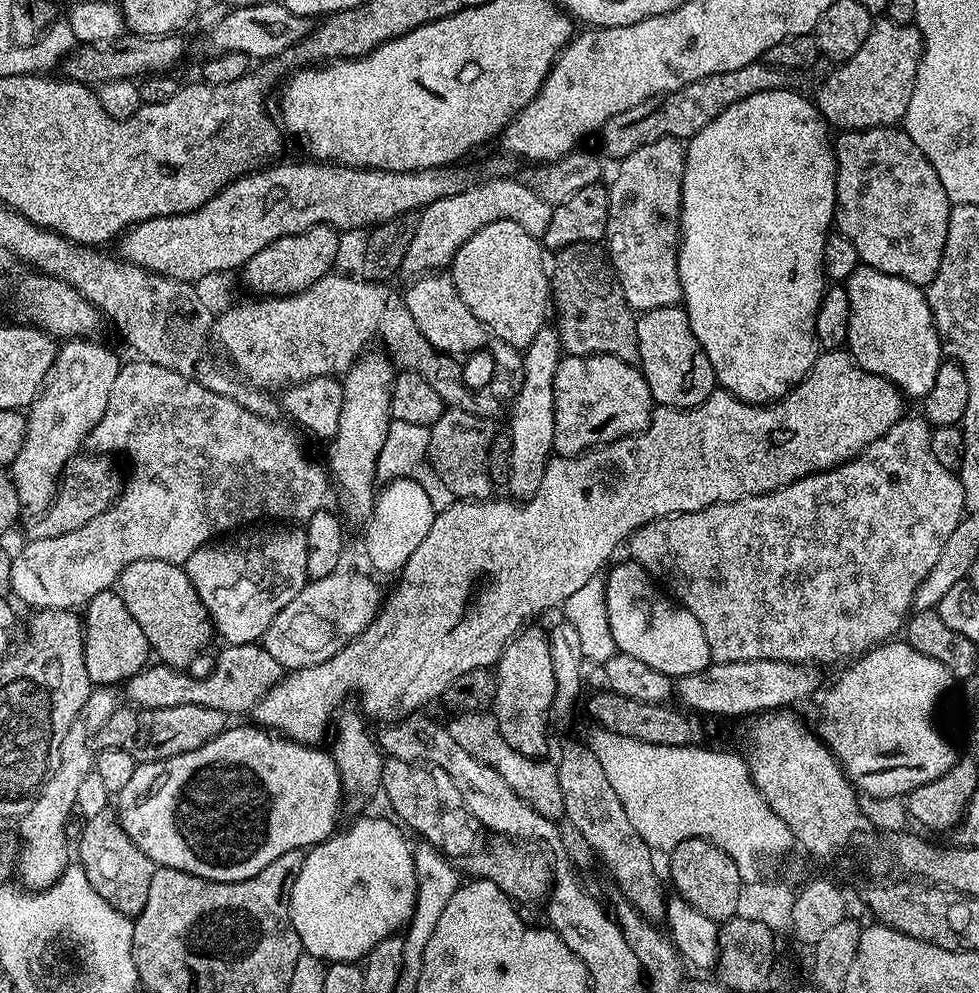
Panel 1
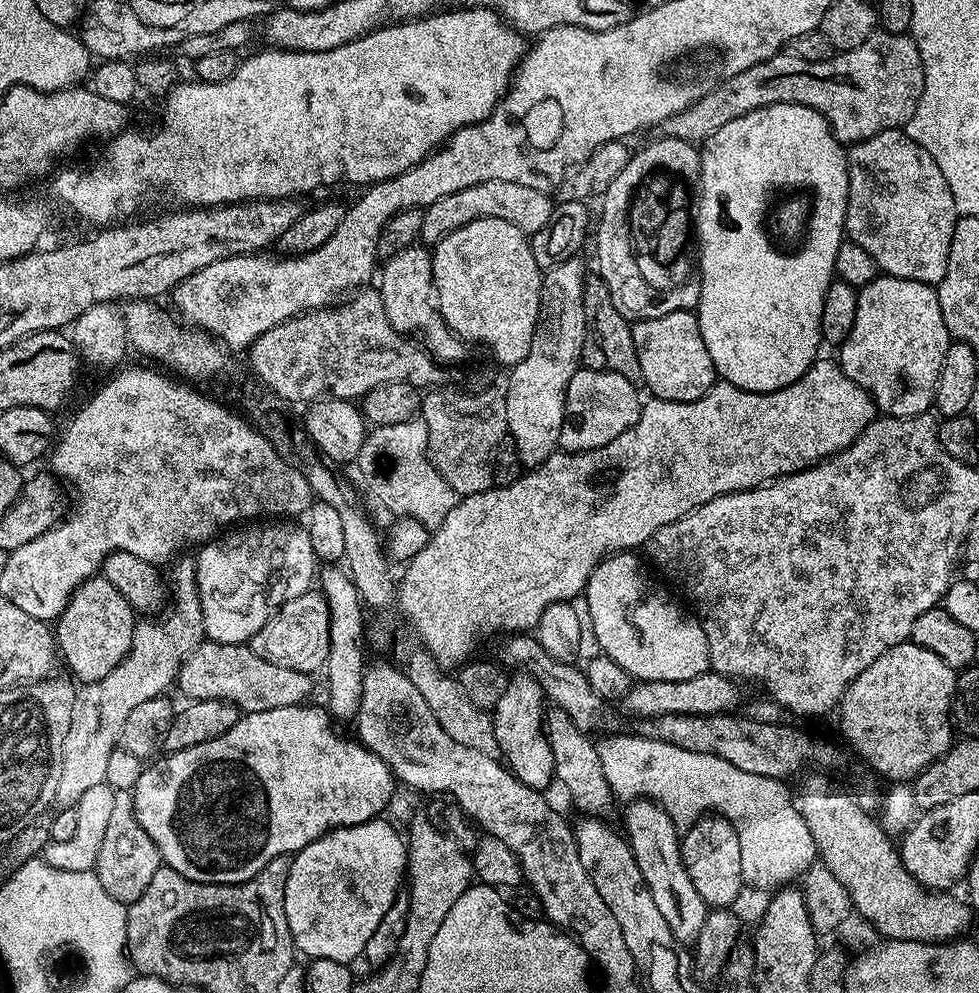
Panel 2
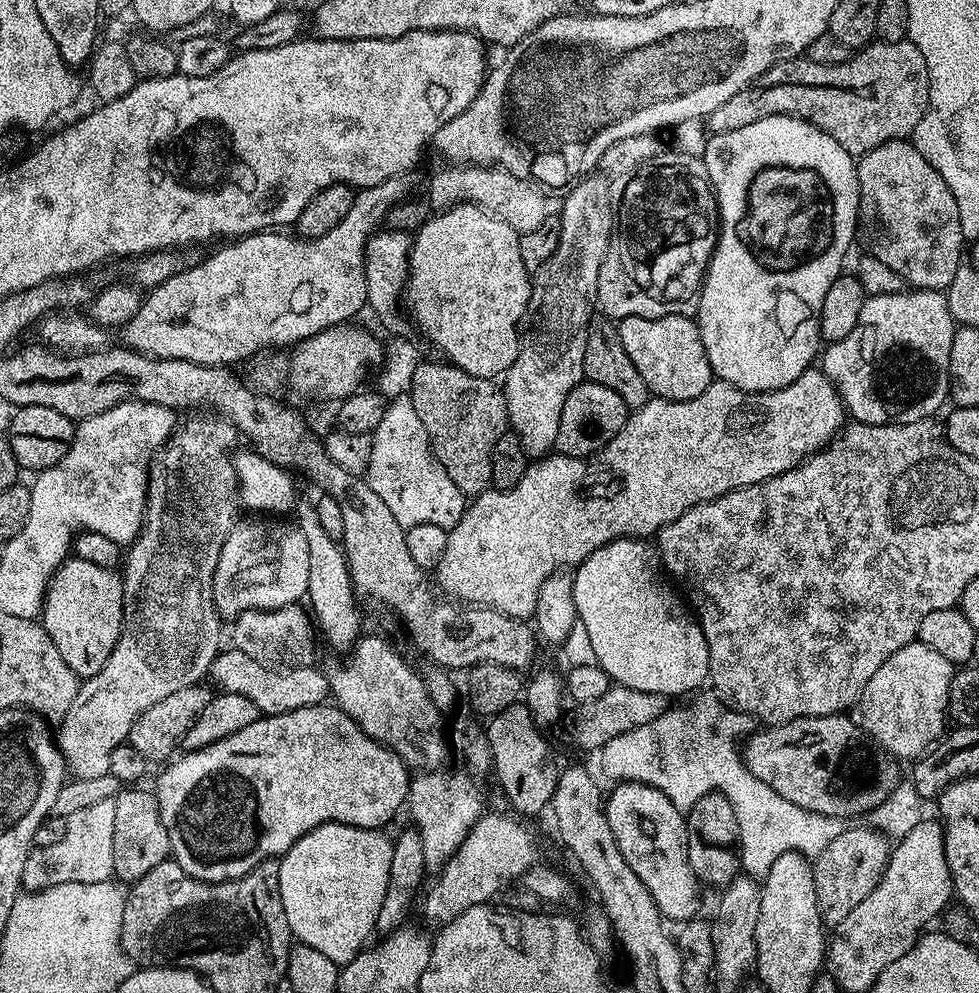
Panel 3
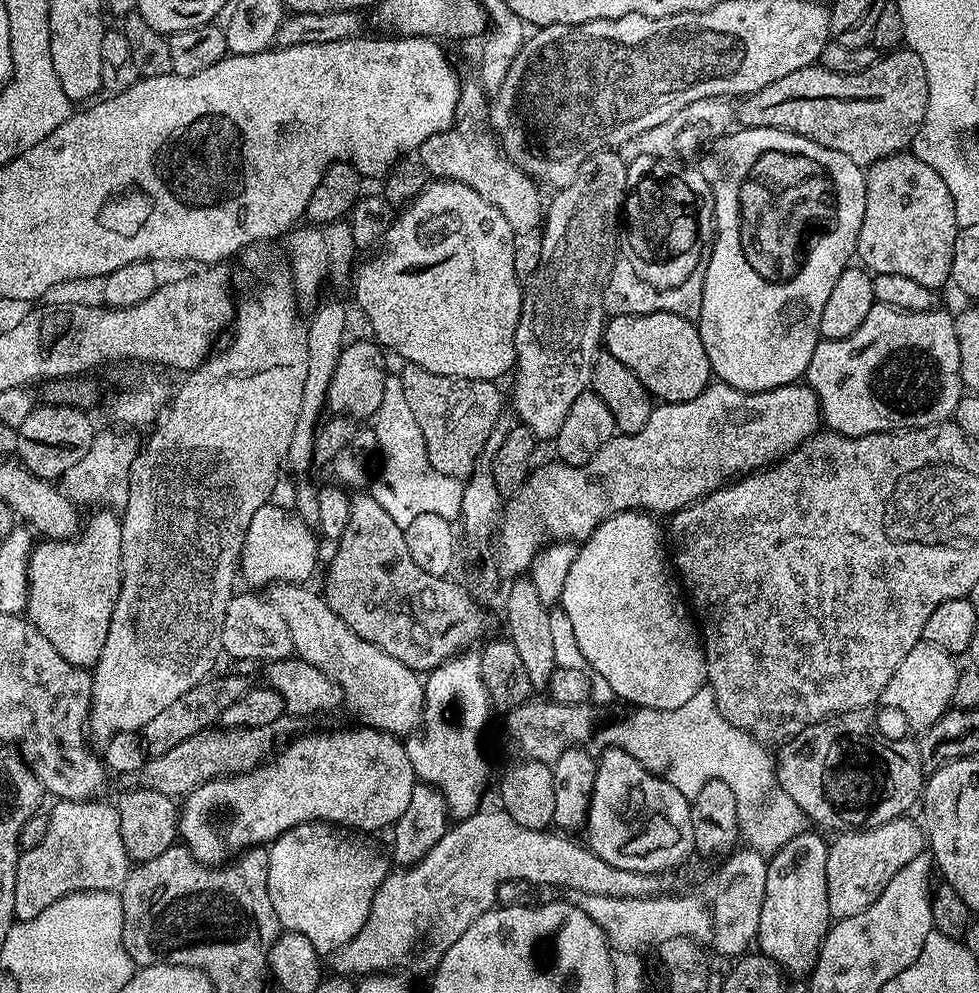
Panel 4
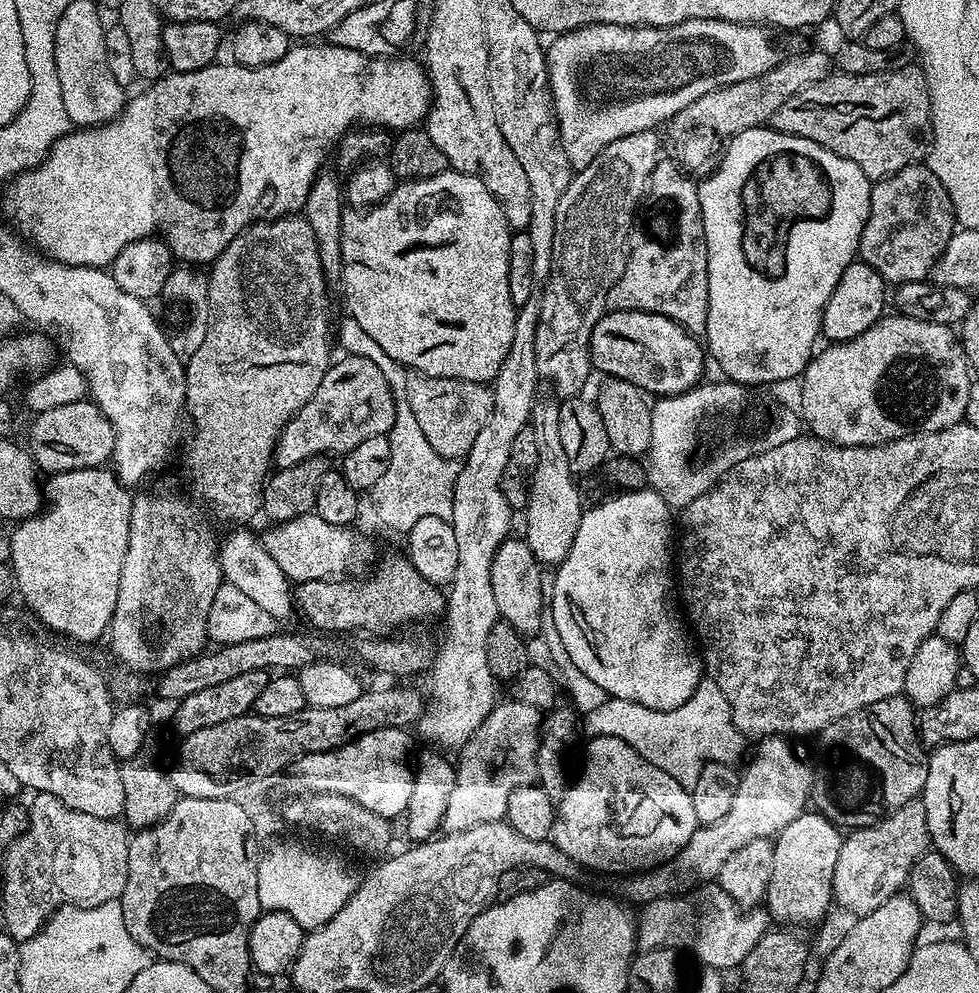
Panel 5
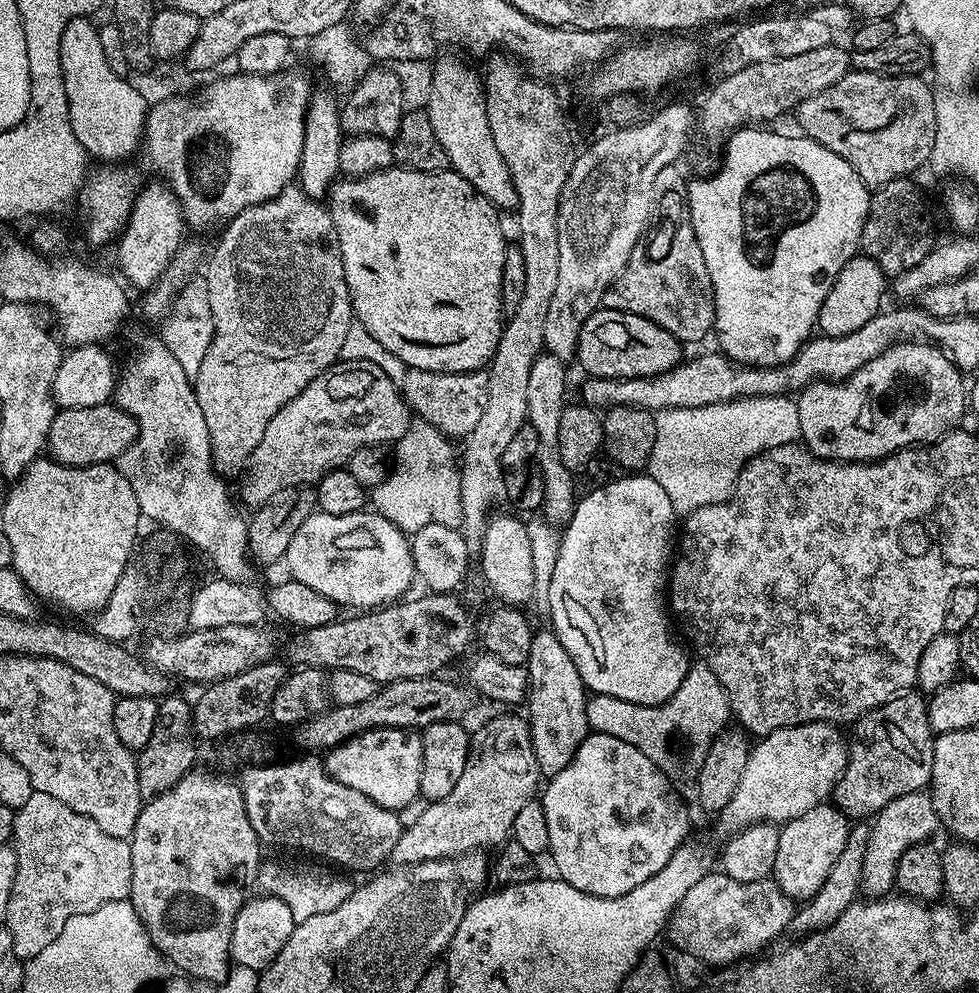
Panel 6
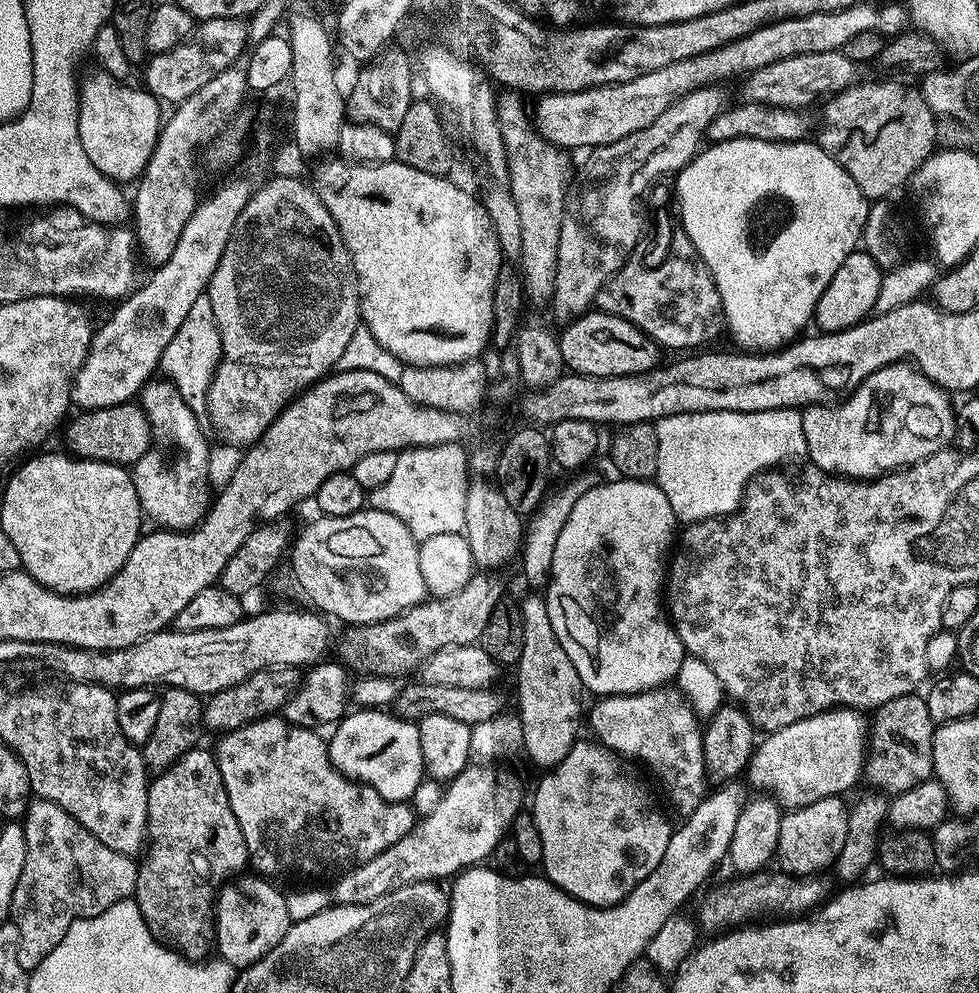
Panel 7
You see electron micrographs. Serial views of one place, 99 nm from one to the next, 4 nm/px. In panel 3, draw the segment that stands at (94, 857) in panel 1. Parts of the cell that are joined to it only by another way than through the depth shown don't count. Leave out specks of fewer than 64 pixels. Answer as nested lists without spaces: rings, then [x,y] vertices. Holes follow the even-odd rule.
[[[144,786],[125,787],[114,800],[114,876],[120,882],[125,882],[124,880],[134,882],[138,878],[142,878],[142,874],[150,874],[150,870],[154,870],[154,866],[169,859],[172,851],[170,838],[166,834],[166,828],[162,826],[155,795],[149,789],[147,792],[146,789],[140,787]]]

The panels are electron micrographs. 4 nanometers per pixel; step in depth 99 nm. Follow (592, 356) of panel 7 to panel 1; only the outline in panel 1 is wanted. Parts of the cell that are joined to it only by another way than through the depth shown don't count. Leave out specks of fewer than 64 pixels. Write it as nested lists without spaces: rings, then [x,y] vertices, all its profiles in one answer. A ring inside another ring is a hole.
[[[683,307],[651,308],[636,317],[638,367],[650,386],[657,405],[665,408],[697,408],[711,392],[717,391],[716,375],[706,358],[706,350],[690,330],[690,318]]]

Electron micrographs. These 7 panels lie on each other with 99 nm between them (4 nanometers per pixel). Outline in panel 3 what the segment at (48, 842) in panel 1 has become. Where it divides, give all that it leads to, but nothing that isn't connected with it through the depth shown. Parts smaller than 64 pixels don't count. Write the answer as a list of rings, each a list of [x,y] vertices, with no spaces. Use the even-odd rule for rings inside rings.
[[[192,414],[189,416],[192,417],[185,424],[183,421],[177,427],[171,438],[156,451],[156,455],[152,457],[151,464],[148,465],[148,501],[144,507],[144,524],[140,527],[140,532],[136,535],[136,539],[132,541],[122,560],[124,621],[122,622],[122,630],[120,631],[118,642],[114,646],[110,658],[106,658],[106,666],[102,666],[102,670],[98,670],[98,674],[87,677],[81,683],[74,702],[70,702],[67,712],[63,713],[61,719],[64,721],[60,724],[60,736],[58,732],[58,747],[60,753],[64,755],[67,771],[73,777],[79,779],[98,778],[98,774],[106,774],[110,770],[110,754],[114,754],[116,747],[127,741],[136,719],[146,710],[150,710],[150,706],[155,706],[157,702],[162,702],[162,698],[166,698],[169,694],[175,694],[177,690],[182,690],[183,688],[189,688],[191,684],[201,683],[209,675],[214,658],[222,650],[222,644],[220,644],[220,623],[222,623],[222,617],[214,606],[212,583],[214,582],[214,570],[218,566],[218,554],[222,554],[222,546],[226,542],[226,538],[232,533],[232,529],[236,527],[241,519],[242,505],[238,491],[238,477],[233,456],[234,449],[232,450],[232,447],[236,444],[236,438],[238,438],[238,431],[231,421],[225,420],[219,414]]]

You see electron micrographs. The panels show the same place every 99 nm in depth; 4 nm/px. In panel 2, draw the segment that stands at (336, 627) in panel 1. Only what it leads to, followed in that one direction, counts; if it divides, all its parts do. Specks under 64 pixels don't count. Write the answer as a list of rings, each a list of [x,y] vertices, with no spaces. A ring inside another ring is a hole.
[[[316,590],[302,593],[298,598],[287,600],[278,612],[272,615],[254,634],[250,647],[258,658],[266,658],[266,662],[274,662],[274,666],[286,666],[290,670],[316,674],[328,663],[332,623],[328,613],[326,598]]]

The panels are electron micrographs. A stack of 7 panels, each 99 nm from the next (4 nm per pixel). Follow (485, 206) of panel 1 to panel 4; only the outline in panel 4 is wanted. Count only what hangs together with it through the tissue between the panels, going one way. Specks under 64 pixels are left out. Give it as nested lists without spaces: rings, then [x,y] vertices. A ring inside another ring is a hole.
[[[467,79],[461,83],[460,104],[456,107],[458,119],[445,132],[436,132],[426,138],[426,142],[422,142],[418,149],[418,158],[428,167],[433,177],[462,182],[470,186],[470,190],[478,190],[478,194],[482,194],[490,206],[502,210],[513,232],[537,231],[543,225],[546,215],[546,200],[540,197],[541,185],[505,154],[500,141],[490,131],[486,96],[484,100],[485,85],[480,84]]]

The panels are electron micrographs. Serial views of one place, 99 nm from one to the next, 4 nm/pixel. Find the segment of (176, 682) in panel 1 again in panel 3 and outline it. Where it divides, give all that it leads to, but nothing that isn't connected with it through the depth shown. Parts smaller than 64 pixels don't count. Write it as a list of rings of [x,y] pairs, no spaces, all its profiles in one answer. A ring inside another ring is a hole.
[[[234,647],[221,650],[214,658],[210,671],[210,680],[213,680],[211,683],[220,692],[233,692],[234,694],[242,694],[242,698],[250,698],[250,702],[254,702],[254,706],[258,706],[260,713],[266,716],[286,714],[290,710],[298,710],[302,706],[323,704],[330,696],[328,677],[323,671],[320,673],[316,666],[306,668],[268,668],[265,664],[254,662],[254,658],[250,658],[247,654],[242,654]]]

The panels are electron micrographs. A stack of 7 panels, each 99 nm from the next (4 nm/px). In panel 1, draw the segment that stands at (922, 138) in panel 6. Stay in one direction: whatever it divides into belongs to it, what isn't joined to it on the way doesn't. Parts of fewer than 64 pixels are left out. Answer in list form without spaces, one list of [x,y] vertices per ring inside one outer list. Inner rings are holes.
[[[887,18],[877,19],[870,34],[866,34],[866,42],[858,46],[858,54],[837,63],[833,67],[836,69],[821,82],[814,95],[816,108],[833,129],[845,132],[899,125],[906,106],[910,106],[914,78],[923,55],[924,40],[915,26],[895,24]],[[757,62],[738,70],[730,70],[726,74],[710,74],[698,82],[690,82],[690,86],[682,86],[678,91],[668,93],[663,98],[642,102],[604,123],[598,133],[598,139],[604,143],[603,155],[613,156],[613,161],[619,162],[634,154],[634,150],[650,146],[650,142],[658,142],[667,136],[671,136],[673,140],[687,141],[734,102],[742,102],[742,98],[750,98],[750,94],[758,94],[762,90],[785,87],[784,76],[781,69],[774,68],[767,62]]]

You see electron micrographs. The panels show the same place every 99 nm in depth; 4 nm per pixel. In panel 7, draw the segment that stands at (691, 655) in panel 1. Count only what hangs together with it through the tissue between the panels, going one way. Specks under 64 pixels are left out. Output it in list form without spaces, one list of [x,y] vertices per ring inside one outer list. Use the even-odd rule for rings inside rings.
[[[615,478],[609,484],[598,482],[570,510],[570,518],[566,518],[566,526],[562,526],[562,534],[558,534],[558,542],[554,546],[554,562],[552,575],[546,585],[546,599],[550,610],[550,626],[554,626],[554,634],[566,650],[566,658],[574,662],[574,670],[578,670],[578,678],[584,683],[589,693],[597,692],[597,697],[629,696],[635,692],[649,692],[652,688],[665,687],[675,681],[678,670],[686,655],[682,642],[678,638],[671,619],[666,611],[666,573],[670,567],[670,553],[678,536],[678,521],[666,494],[662,494],[659,484],[647,480],[626,480]]]

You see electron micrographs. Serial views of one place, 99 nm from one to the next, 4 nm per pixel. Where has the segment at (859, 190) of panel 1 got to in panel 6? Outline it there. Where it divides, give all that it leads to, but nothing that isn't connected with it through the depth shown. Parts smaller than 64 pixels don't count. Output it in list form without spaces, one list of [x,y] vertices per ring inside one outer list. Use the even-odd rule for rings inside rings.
[[[905,178],[884,184],[871,193],[868,202],[868,217],[862,226],[860,247],[863,255],[869,256],[888,278],[901,276],[918,266],[938,243],[932,212],[914,181]]]

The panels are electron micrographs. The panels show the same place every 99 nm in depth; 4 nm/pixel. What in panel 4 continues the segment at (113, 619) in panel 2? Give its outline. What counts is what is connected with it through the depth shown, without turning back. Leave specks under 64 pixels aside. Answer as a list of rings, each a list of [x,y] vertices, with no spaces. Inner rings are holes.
[[[96,510],[91,513],[92,517],[87,517],[86,523],[80,529],[80,535],[74,540],[49,540],[41,539],[32,549],[32,556],[28,560],[28,607],[26,609],[27,619],[31,620],[32,625],[40,631],[42,638],[66,658],[79,668],[91,669],[98,662],[102,654],[102,646],[106,646],[106,633],[110,631],[110,618],[114,614],[114,602],[118,602],[118,590],[120,589],[120,571],[122,570],[122,526],[120,516],[112,510]]]

